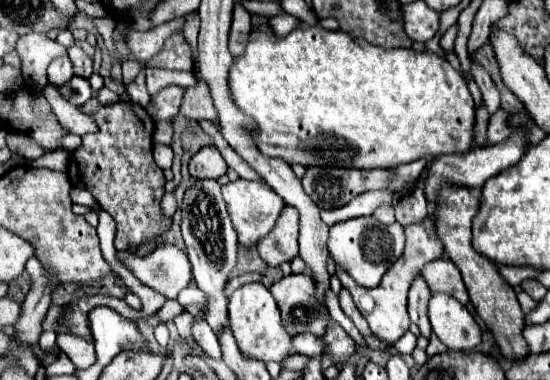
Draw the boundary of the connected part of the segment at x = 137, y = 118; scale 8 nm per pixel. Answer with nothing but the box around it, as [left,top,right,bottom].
[69,97,171,249]

